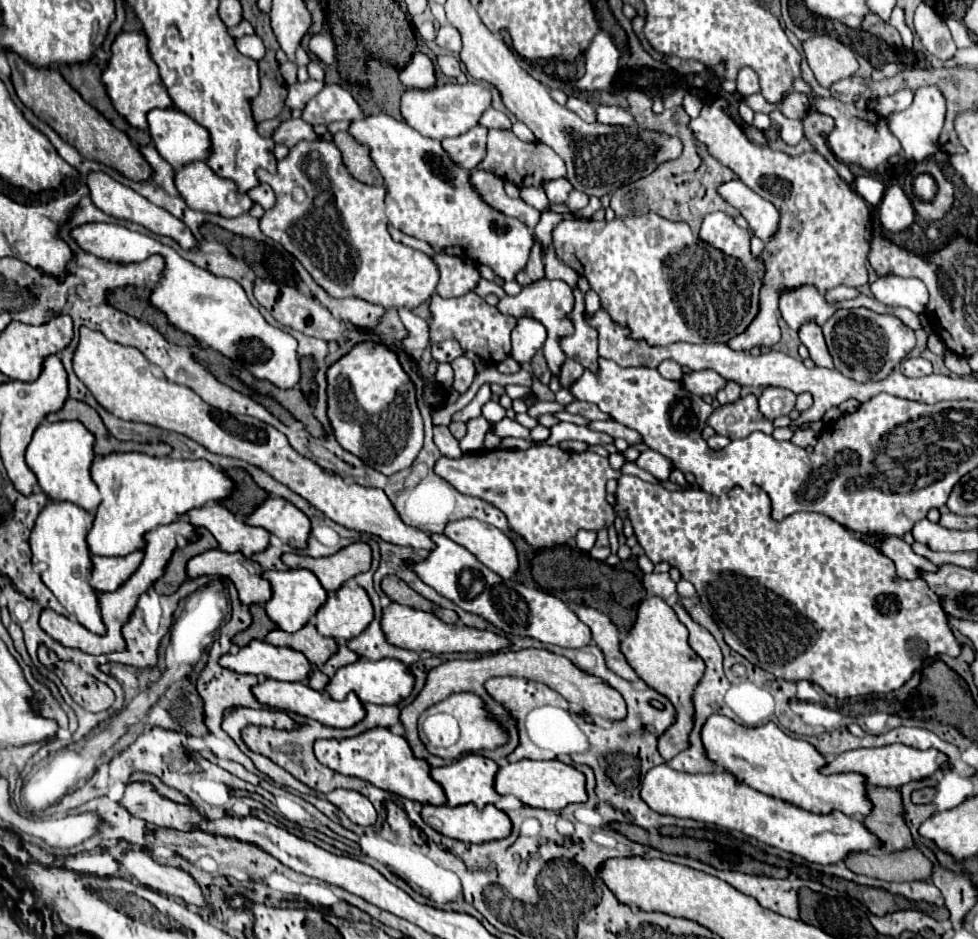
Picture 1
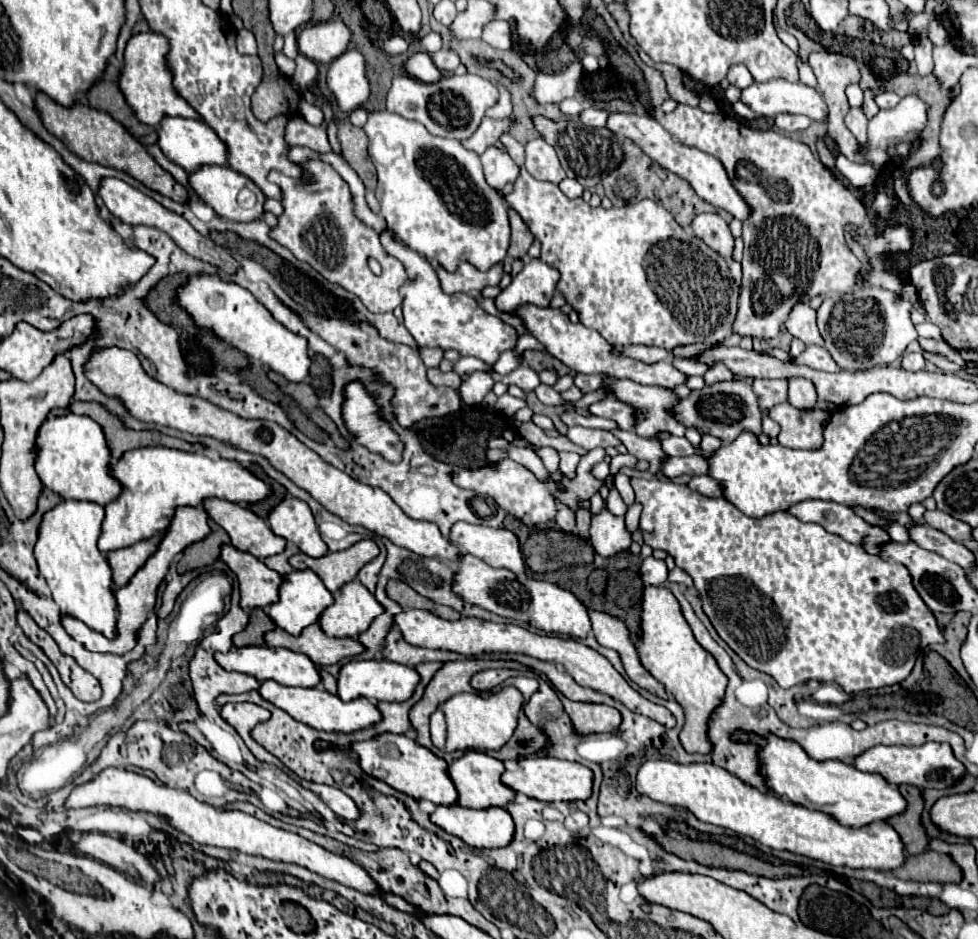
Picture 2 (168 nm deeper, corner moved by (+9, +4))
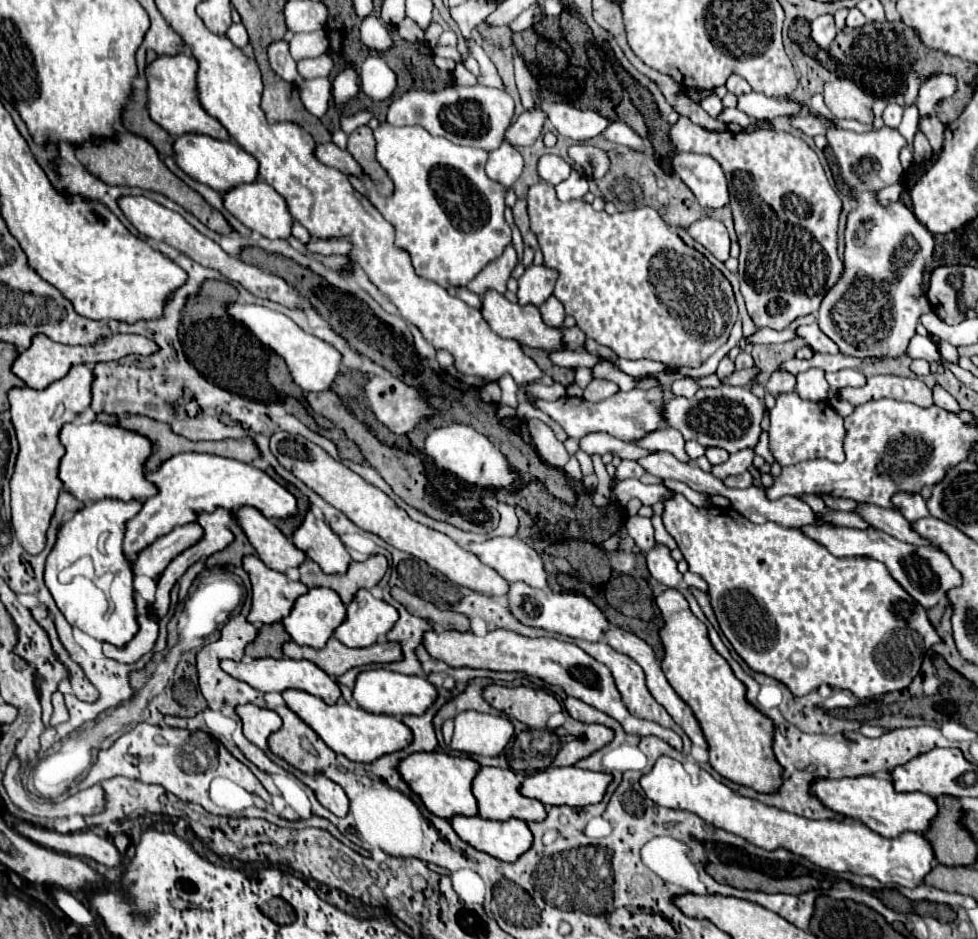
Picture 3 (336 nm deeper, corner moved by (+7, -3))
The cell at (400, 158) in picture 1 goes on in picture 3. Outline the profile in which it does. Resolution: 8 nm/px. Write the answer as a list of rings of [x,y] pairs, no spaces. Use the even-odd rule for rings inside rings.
[[[383,122],[375,130],[375,140],[377,160],[395,182],[395,194],[391,198],[371,198],[371,202],[395,226],[395,246],[409,254],[417,276],[433,280],[445,290],[465,286],[493,258],[499,258],[511,242],[511,228],[503,216],[507,188],[485,174],[487,152],[471,146],[457,146],[441,136],[431,136],[423,126],[397,128],[389,122]]]

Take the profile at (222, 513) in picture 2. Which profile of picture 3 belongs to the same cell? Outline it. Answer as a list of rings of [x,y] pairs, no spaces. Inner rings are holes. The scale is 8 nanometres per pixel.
[[[243,506],[235,512],[235,516],[249,542],[257,550],[259,558],[271,570],[285,572],[287,568],[297,568],[307,558],[307,554],[303,550],[297,550],[297,546],[287,536],[283,536],[283,532],[257,508]]]

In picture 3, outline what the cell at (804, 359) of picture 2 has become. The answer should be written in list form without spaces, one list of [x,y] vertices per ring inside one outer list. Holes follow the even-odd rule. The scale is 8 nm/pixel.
[[[845,368],[845,370],[839,370],[839,372],[829,372],[827,374],[827,382],[829,382],[829,400],[839,400],[837,398],[837,390],[841,388],[847,388],[847,386],[865,386],[867,378],[861,370],[855,370],[855,368]]]

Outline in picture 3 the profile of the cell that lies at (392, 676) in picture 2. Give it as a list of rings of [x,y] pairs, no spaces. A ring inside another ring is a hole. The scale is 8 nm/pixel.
[[[385,668],[361,672],[353,688],[353,698],[363,710],[371,714],[387,714],[387,716],[421,716],[437,700],[437,696],[439,696],[437,688],[427,678],[407,676]]]

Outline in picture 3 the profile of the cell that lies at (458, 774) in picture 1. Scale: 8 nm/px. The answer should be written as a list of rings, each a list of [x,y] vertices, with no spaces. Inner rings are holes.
[[[483,766],[473,780],[473,794],[479,802],[479,816],[487,818],[487,820],[501,820],[503,822],[509,818],[519,818],[525,822],[543,822],[547,816],[545,806],[541,802],[525,798],[521,794],[521,776],[511,770]]]

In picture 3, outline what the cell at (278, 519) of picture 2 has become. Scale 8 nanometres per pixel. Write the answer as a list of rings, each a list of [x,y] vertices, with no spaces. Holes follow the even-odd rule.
[[[307,512],[303,524],[295,530],[293,542],[315,560],[325,574],[345,574],[353,562],[339,536],[313,512]]]

